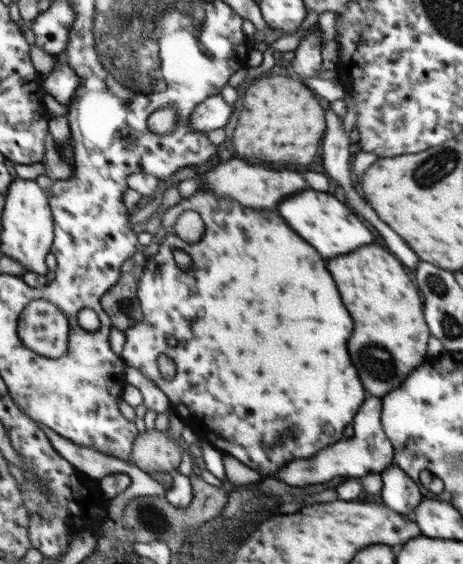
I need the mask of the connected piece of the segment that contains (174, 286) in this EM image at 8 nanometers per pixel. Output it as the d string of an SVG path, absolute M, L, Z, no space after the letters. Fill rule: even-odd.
M196 189L191 196L165 210L161 216L161 224L169 232L161 240L157 254L146 258L143 276L137 286L137 296L139 297L139 307L143 311L143 319L124 331L126 340L120 357L127 368L139 369L145 377L149 377L150 381L157 385L157 389L165 394L169 401L170 412L176 415L184 426L191 429L198 440L204 440L222 454L235 457L246 467L259 472L263 477L275 474L279 467L286 465L289 461L308 459L311 455L314 456L315 453L322 451L323 448L329 448L333 443L342 440L343 430L353 421L355 414L364 402L367 391L363 389L359 375L349 359L349 351L347 351L347 339L353 333L353 319L347 313L347 307L341 303L337 285L335 285L333 277L329 275L321 255L307 241L303 241L285 223L285 219L281 215L277 215L275 211L243 209L243 205L239 204L237 200L217 196L215 192L203 192L203 190ZM185 210L196 211L204 221L203 236L197 242L185 241L172 231L177 217ZM174 249L179 249L191 256L191 267L187 271L179 269L179 265L174 259ZM167 335L177 339L176 346L167 343ZM159 355L169 355L175 361L177 375L173 377L173 381L163 381L163 377L159 375L159 369L157 369Z

